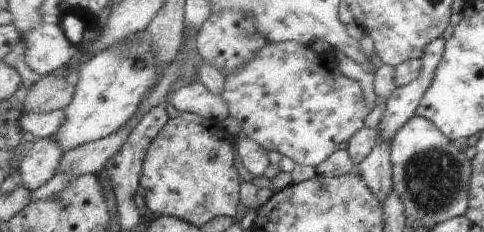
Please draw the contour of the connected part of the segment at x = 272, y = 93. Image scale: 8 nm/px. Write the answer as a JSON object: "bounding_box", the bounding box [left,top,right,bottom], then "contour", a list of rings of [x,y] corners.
{"bounding_box":[223,41,371,167],"contour":[[[294,41],[283,42],[269,42],[269,45],[265,45],[261,51],[257,51],[255,59],[245,63],[243,67],[237,69],[237,73],[231,73],[226,75],[225,89],[223,89],[223,99],[229,105],[230,116],[234,117],[242,125],[242,135],[245,135],[253,141],[256,141],[264,147],[268,152],[279,152],[285,157],[289,157],[295,164],[303,166],[317,167],[321,165],[326,159],[329,159],[333,153],[339,150],[348,150],[350,139],[361,129],[366,127],[365,120],[371,113],[371,109],[367,107],[365,103],[364,91],[362,85],[359,85],[359,81],[353,81],[349,79],[349,76],[343,75],[340,65],[336,60],[336,54],[333,52],[327,53],[315,53],[313,48],[302,43]]]}

